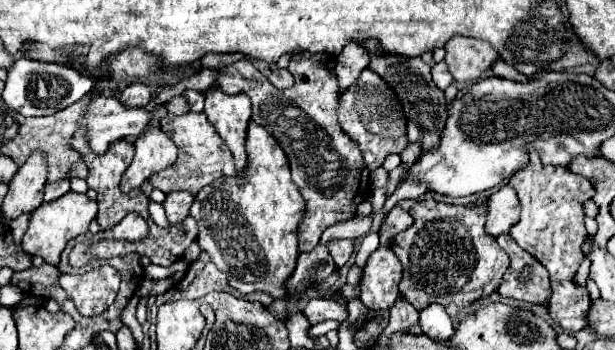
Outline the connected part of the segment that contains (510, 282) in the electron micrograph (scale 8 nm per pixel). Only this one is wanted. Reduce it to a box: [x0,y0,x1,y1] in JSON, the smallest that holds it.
[497,233,549,303]

